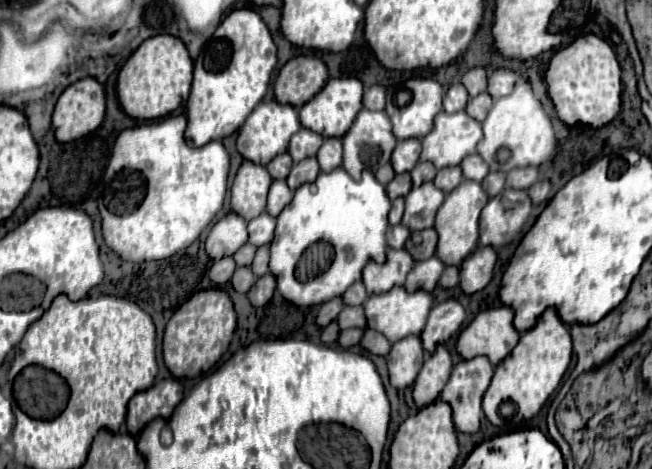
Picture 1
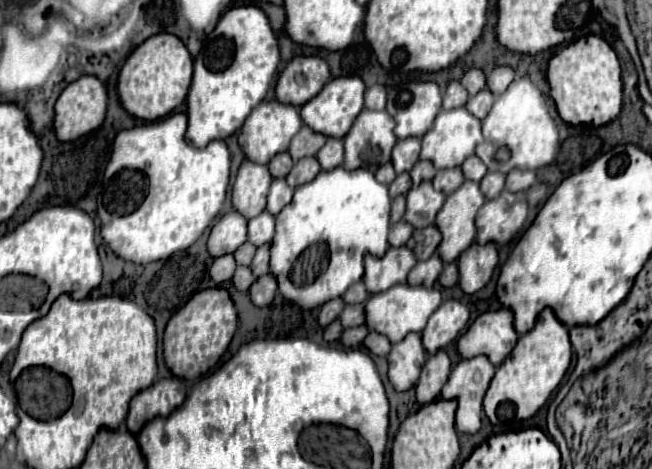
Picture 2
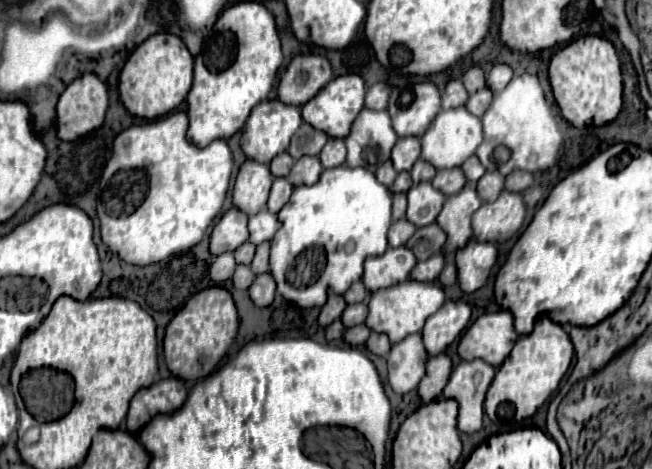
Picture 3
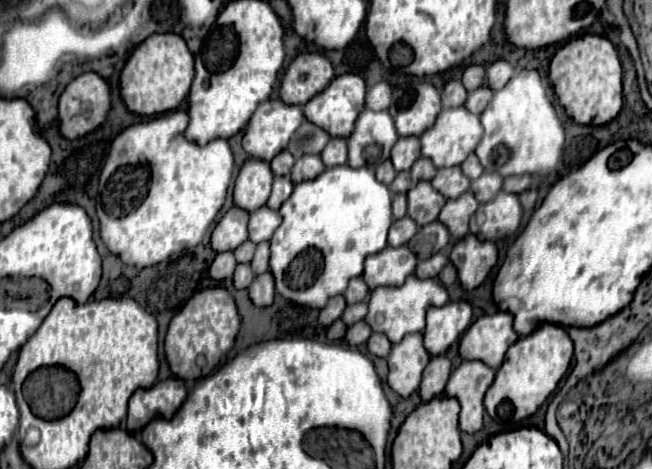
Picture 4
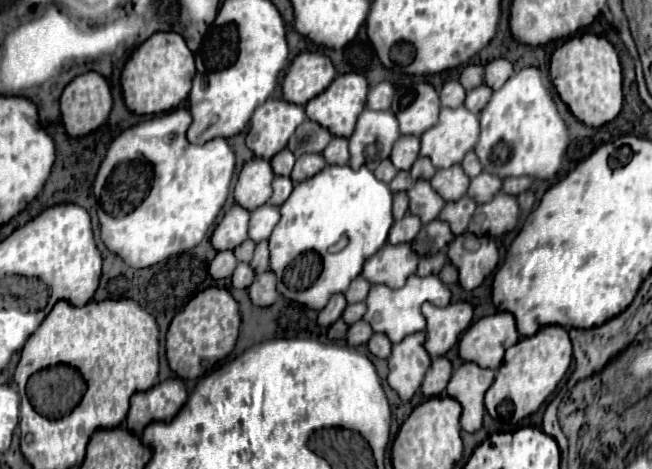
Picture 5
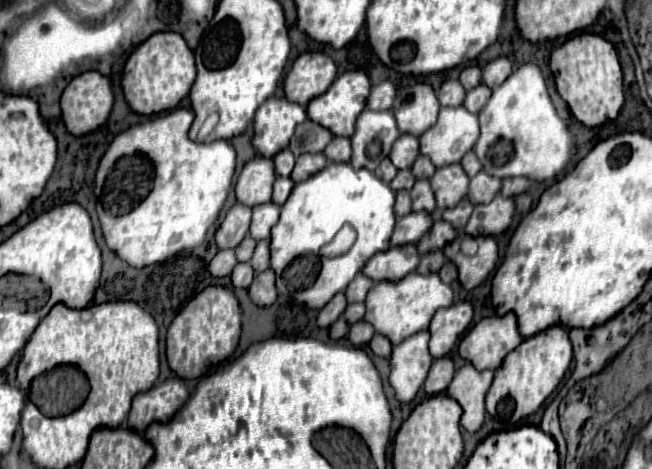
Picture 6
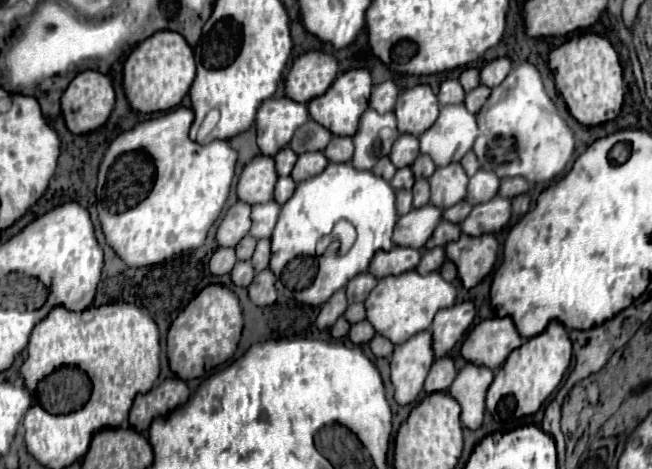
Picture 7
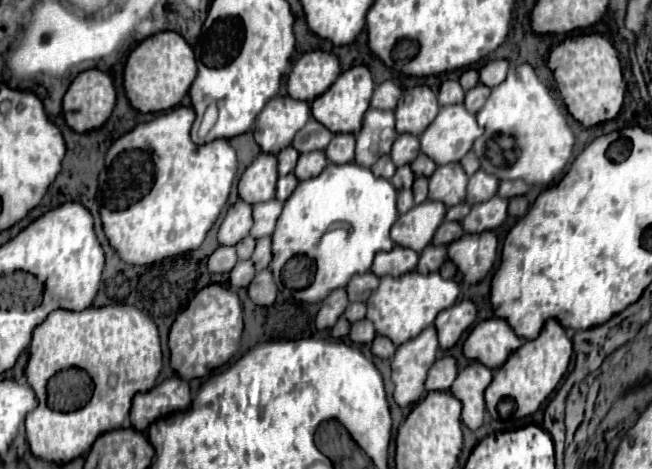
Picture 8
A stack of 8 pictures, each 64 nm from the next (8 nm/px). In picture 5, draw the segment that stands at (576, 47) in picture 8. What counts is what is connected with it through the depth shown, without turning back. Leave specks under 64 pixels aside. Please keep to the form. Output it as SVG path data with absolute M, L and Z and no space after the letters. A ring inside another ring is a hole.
M578 34L560 46L550 60L550 76L562 102L588 126L602 126L614 120L622 110L622 68L614 46L596 34Z

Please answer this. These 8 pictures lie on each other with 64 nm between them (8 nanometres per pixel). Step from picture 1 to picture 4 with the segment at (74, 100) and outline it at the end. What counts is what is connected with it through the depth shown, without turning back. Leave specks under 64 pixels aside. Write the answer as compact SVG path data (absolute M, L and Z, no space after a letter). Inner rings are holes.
M96 72L80 74L66 86L66 90L60 96L60 104L58 104L60 134L68 140L76 140L92 130L96 130L104 122L108 110L110 110L110 90L108 90L108 84L104 82L104 78L100 78Z

